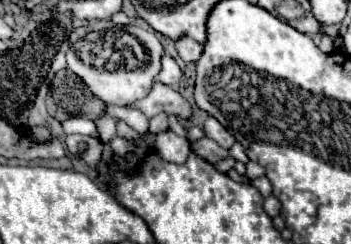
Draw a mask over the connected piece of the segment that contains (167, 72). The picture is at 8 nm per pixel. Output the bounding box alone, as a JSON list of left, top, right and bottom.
[156,53,182,87]

